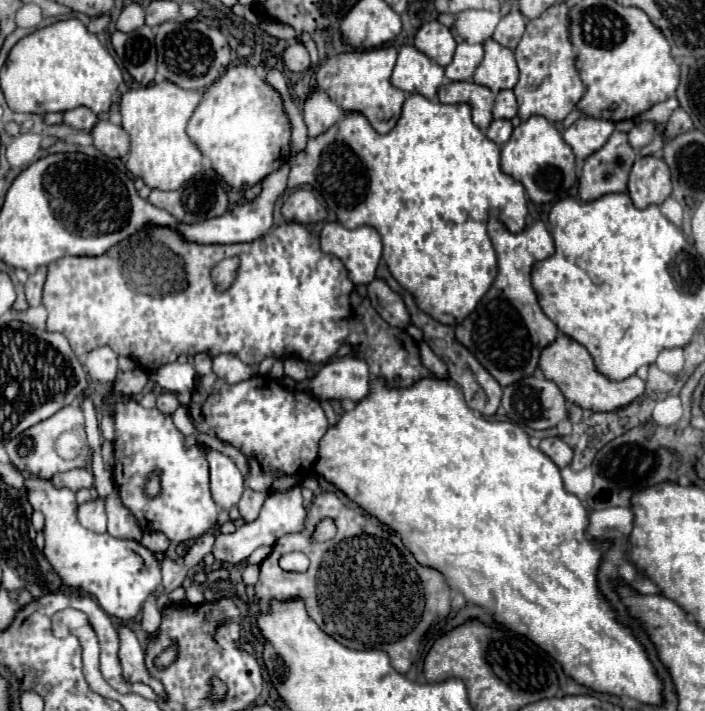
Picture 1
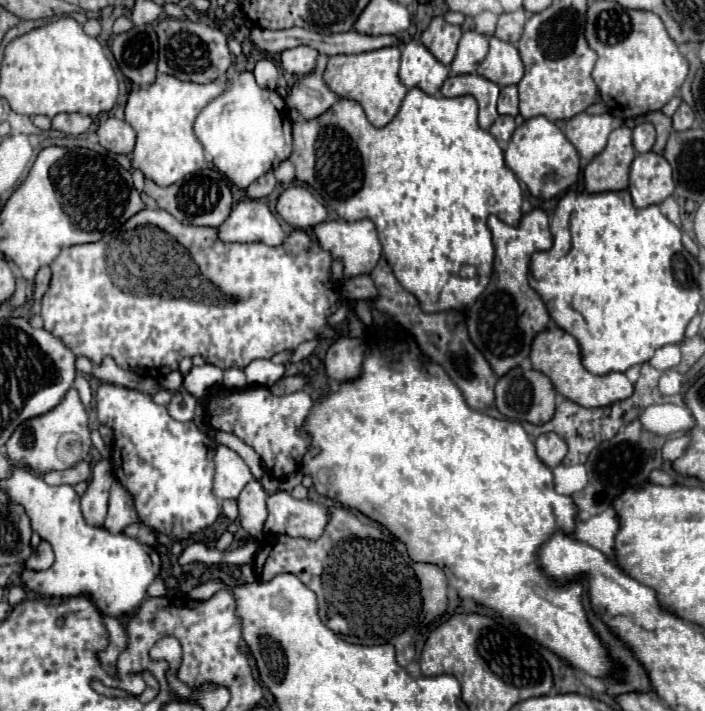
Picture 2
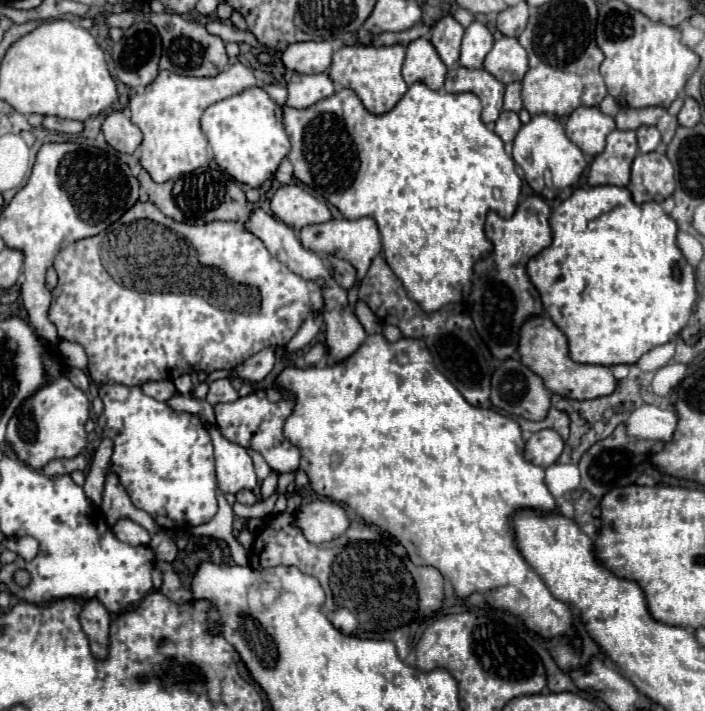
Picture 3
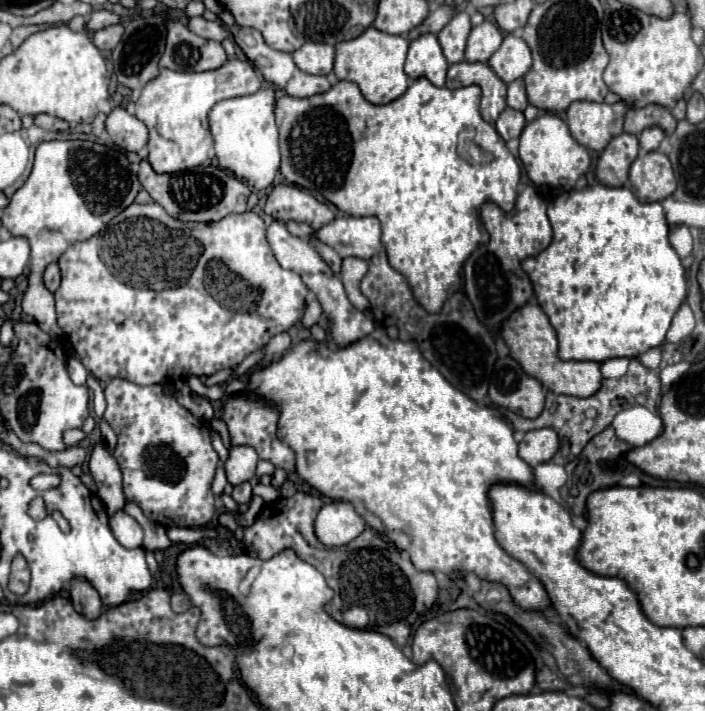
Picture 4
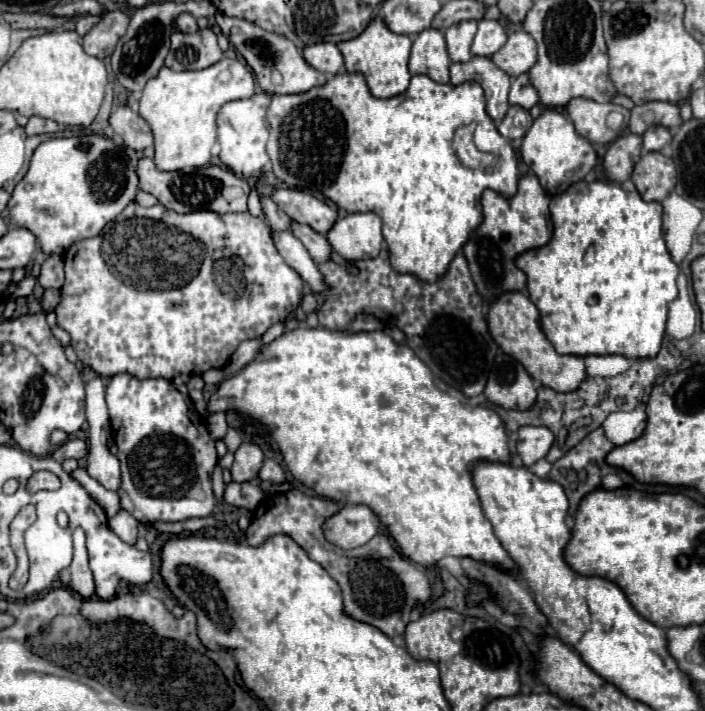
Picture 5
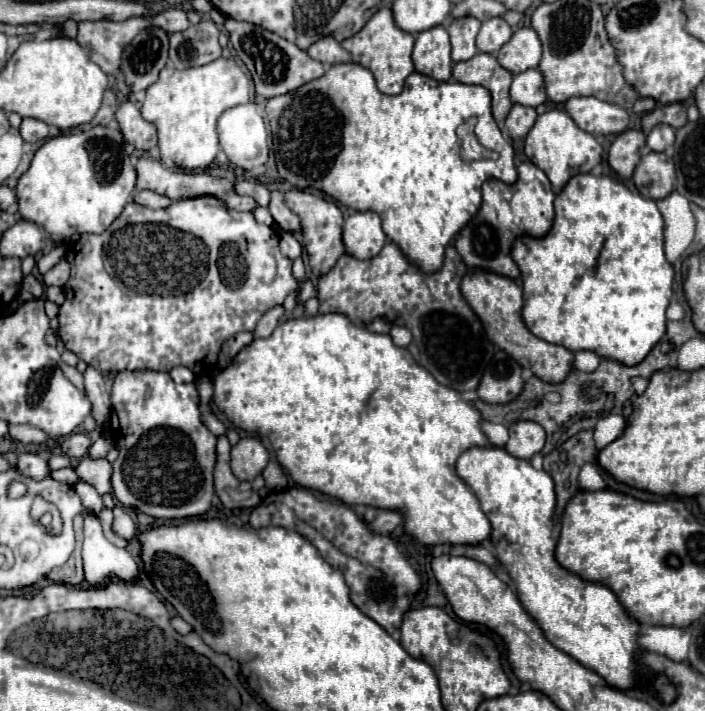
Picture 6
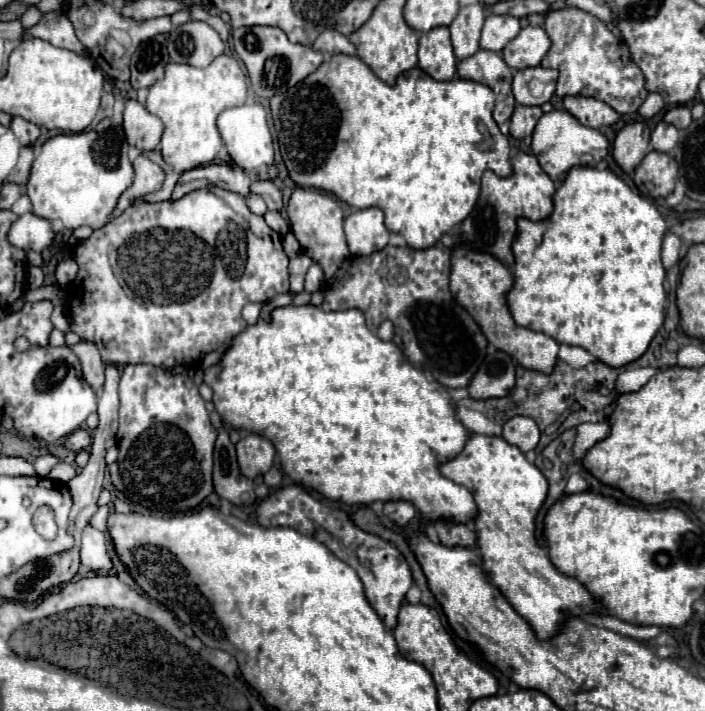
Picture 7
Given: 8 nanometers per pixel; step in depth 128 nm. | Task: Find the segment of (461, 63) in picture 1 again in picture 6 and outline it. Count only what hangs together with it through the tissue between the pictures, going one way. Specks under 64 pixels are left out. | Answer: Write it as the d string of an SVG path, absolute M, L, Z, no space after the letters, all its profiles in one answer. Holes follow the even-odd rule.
M490 18L482 22L482 28L476 38L476 48L480 52L496 54L502 48L502 44L510 40L510 36L512 36L512 28L502 18Z

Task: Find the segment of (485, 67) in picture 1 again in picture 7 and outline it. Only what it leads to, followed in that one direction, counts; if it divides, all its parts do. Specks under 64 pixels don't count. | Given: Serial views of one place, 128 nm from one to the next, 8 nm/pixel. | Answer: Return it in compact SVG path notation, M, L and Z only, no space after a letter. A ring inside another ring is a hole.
M522 28L520 34L502 50L504 62L514 70L540 66L540 60L550 48L550 40L542 28Z

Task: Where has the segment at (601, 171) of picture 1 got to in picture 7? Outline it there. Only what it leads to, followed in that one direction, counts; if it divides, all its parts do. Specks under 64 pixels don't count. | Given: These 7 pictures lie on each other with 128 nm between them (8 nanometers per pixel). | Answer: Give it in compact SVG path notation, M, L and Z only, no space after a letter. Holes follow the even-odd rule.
M634 122L626 124L616 134L612 156L624 172L632 174L634 168L640 164L640 160L646 156L648 148L650 148L650 128L644 122Z

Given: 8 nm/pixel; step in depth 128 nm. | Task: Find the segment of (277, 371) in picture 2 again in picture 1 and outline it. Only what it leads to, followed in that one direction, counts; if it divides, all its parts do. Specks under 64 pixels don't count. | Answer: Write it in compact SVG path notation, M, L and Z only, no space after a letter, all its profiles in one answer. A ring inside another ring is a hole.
M286 360L284 362L284 374L294 378L294 380L304 380L306 378L306 366L302 360Z

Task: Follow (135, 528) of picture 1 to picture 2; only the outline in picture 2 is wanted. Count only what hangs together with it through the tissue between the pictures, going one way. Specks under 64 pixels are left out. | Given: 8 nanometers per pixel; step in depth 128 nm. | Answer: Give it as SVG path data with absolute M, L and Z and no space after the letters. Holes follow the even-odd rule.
M114 482L110 488L108 516L106 516L104 528L112 534L122 534L122 530L134 522L138 522L138 516L132 504L132 496L128 496L126 488L120 482Z

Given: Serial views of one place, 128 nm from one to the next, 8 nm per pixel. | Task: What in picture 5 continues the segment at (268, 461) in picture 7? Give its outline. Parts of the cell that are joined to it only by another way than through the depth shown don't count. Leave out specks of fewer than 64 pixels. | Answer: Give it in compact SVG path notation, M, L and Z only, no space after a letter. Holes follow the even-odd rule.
M242 442L242 446L234 452L234 464L230 468L234 482L248 482L256 478L260 466L262 466L264 454L262 450L252 442Z

